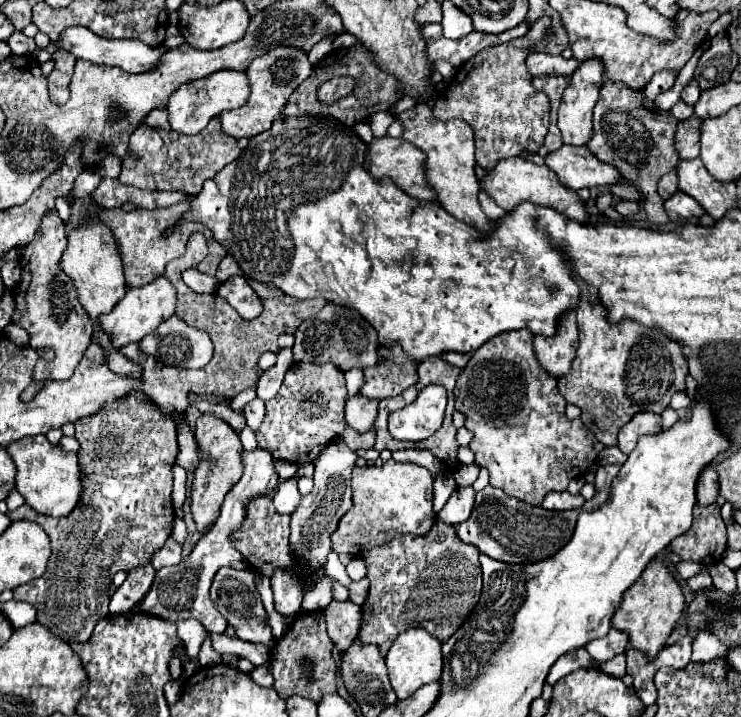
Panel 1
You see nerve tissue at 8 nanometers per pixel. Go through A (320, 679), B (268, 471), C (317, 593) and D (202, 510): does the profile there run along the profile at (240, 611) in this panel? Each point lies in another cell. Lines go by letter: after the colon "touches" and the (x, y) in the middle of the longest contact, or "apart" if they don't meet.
A: touches (276, 646)
B: touches (210, 587)
C: apart
D: apart

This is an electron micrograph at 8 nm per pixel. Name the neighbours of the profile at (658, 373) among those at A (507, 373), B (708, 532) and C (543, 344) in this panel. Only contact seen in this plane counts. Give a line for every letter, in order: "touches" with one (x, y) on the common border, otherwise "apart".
A: touches (588, 428)
B: apart
C: touches (577, 346)

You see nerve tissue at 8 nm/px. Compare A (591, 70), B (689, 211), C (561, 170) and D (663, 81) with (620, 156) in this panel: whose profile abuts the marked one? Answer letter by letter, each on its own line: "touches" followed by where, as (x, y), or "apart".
A: touches (594, 107)
B: touches (665, 211)
C: touches (604, 161)
D: touches (645, 96)

